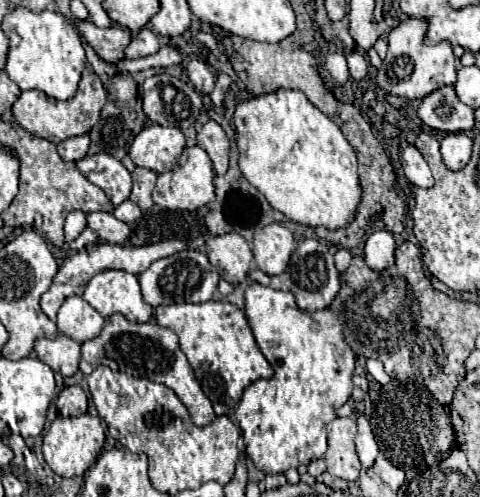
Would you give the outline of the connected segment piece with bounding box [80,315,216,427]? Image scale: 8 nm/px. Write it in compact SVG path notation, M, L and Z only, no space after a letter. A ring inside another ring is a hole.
M112 315L106 319L106 325L102 333L86 343L82 343L82 359L80 359L80 371L84 375L90 375L98 365L108 365L112 369L118 369L122 373L128 373L132 377L144 377L148 381L156 381L166 385L180 397L184 407L188 409L192 421L198 427L210 425L216 419L216 413L212 409L210 399L204 395L200 383L194 377L194 371L182 353L178 345L178 337L174 331L160 327L154 321L146 323L130 323L124 315ZM116 363L116 367L112 365Z

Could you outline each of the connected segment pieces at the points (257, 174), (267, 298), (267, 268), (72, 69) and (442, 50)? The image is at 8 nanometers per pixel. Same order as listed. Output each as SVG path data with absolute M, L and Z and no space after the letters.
M276 89L244 99L234 111L238 167L268 203L300 225L346 227L362 199L356 153L338 125L318 111L304 93Z
M250 283L246 291L244 311L260 351L274 369L272 379L254 381L250 387L244 389L244 395L234 411L246 439L248 457L262 473L270 475L284 473L290 467L296 469L300 465L308 465L314 457L322 459L326 453L326 425L336 417L336 409L342 407L352 393L352 373L356 361L356 355L344 343L342 325L338 317L330 309L326 309L316 311L312 319L310 313L302 311L296 305L292 293L276 291L260 283Z
M272 223L260 229L260 233L254 235L254 261L260 271L266 275L280 275L288 267L290 255L296 249L294 235L288 227L282 223Z
M16 7L10 15L4 17L2 31L10 39L6 73L22 91L38 89L48 97L62 101L76 95L78 81L86 67L86 57L78 31L64 15L48 9L42 13L32 13L26 7Z
M404 19L396 29L390 31L386 59L374 77L374 83L382 91L404 99L424 99L428 93L456 83L456 59L452 55L452 45L446 41L434 47L424 45L424 33L426 21L422 19Z

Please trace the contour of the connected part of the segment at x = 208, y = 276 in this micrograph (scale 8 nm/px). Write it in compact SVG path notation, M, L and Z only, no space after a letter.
M186 249L180 253L174 253L170 257L154 261L142 275L138 275L144 301L152 305L154 309L158 305L172 305L172 303L202 303L210 301L216 295L218 287L218 271L210 265L206 253L200 253L196 249Z

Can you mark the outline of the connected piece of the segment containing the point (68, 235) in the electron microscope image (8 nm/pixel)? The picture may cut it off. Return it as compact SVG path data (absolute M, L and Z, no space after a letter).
M82 211L70 212L64 224L64 237L66 243L74 241L87 227L86 214Z

